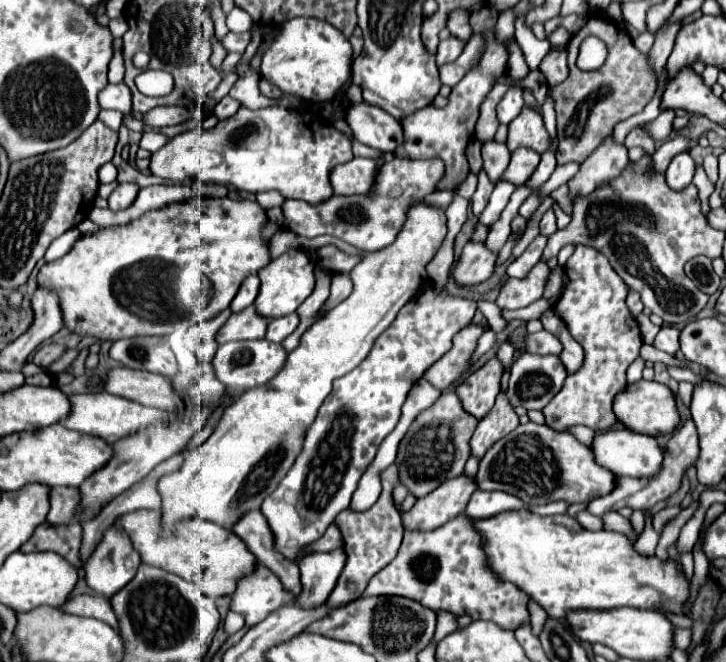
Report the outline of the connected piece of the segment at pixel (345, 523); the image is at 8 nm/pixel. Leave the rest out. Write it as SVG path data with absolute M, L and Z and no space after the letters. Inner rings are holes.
M392 465L382 473L382 493L380 499L362 513L354 513L354 511L342 511L336 517L336 523L342 531L344 537L344 553L346 553L346 565L338 577L338 583L334 587L334 591L328 597L328 607L340 607L346 605L354 599L358 599L368 581L380 571L384 569L398 553L398 547L402 543L402 533L404 533L404 525L402 525L402 517L396 511L394 503L392 503L392 489L394 485L398 485L398 469Z

